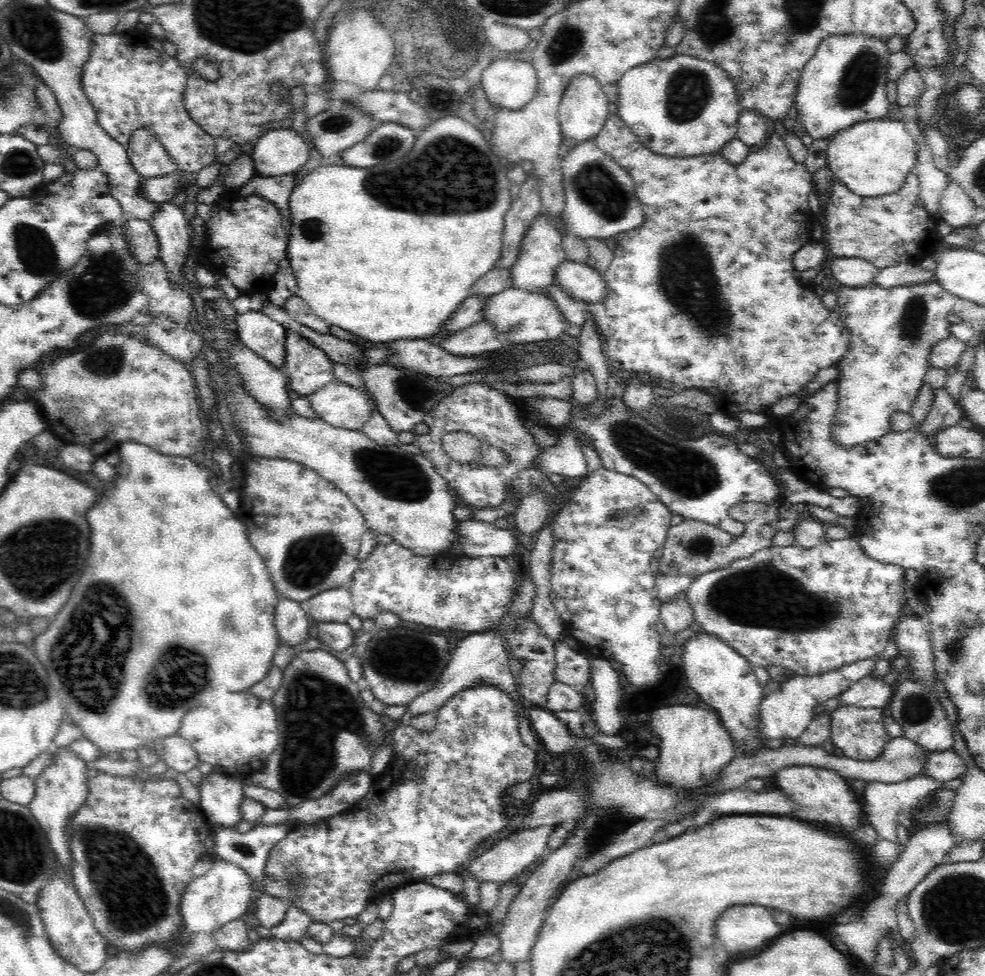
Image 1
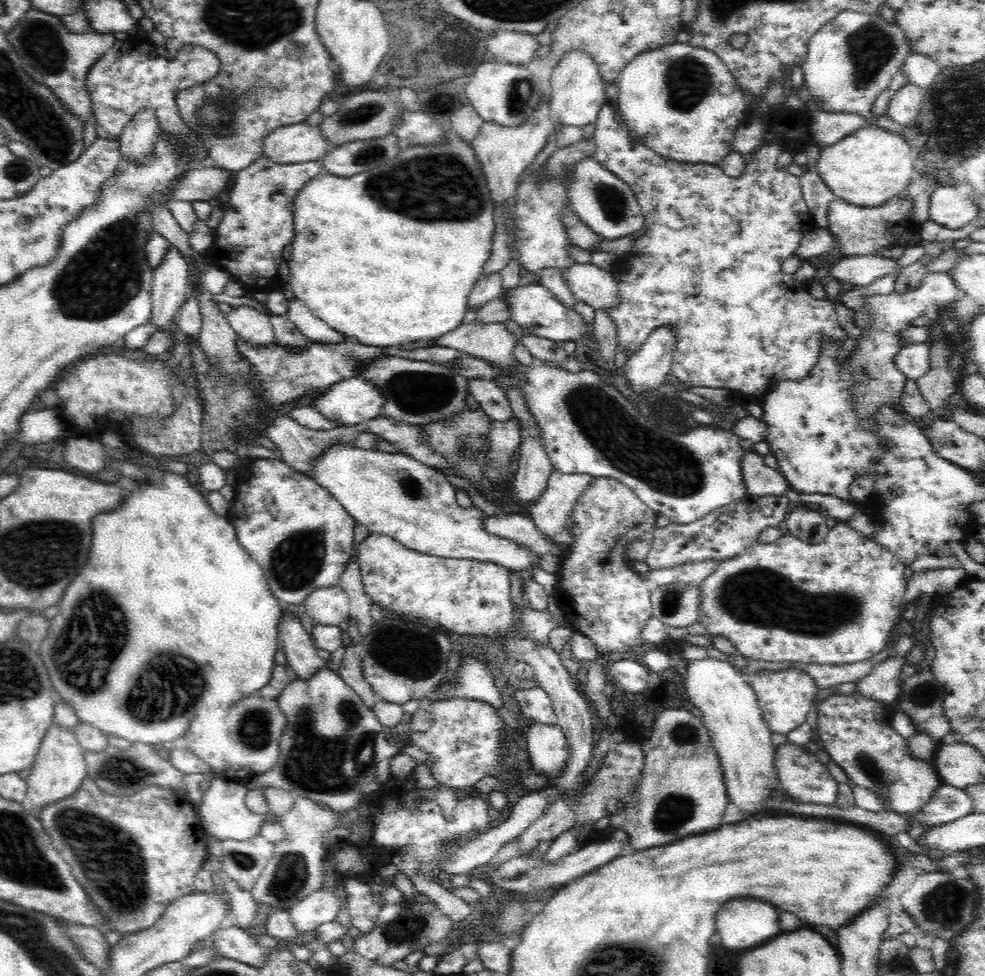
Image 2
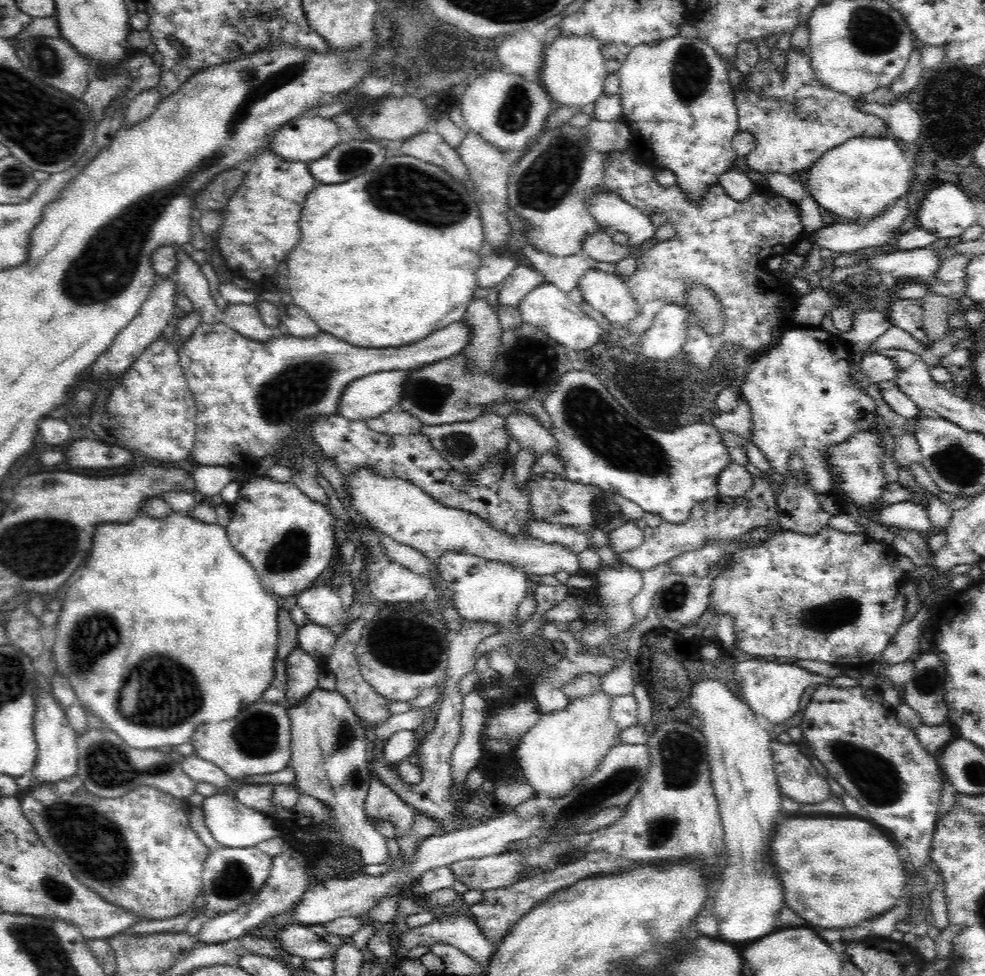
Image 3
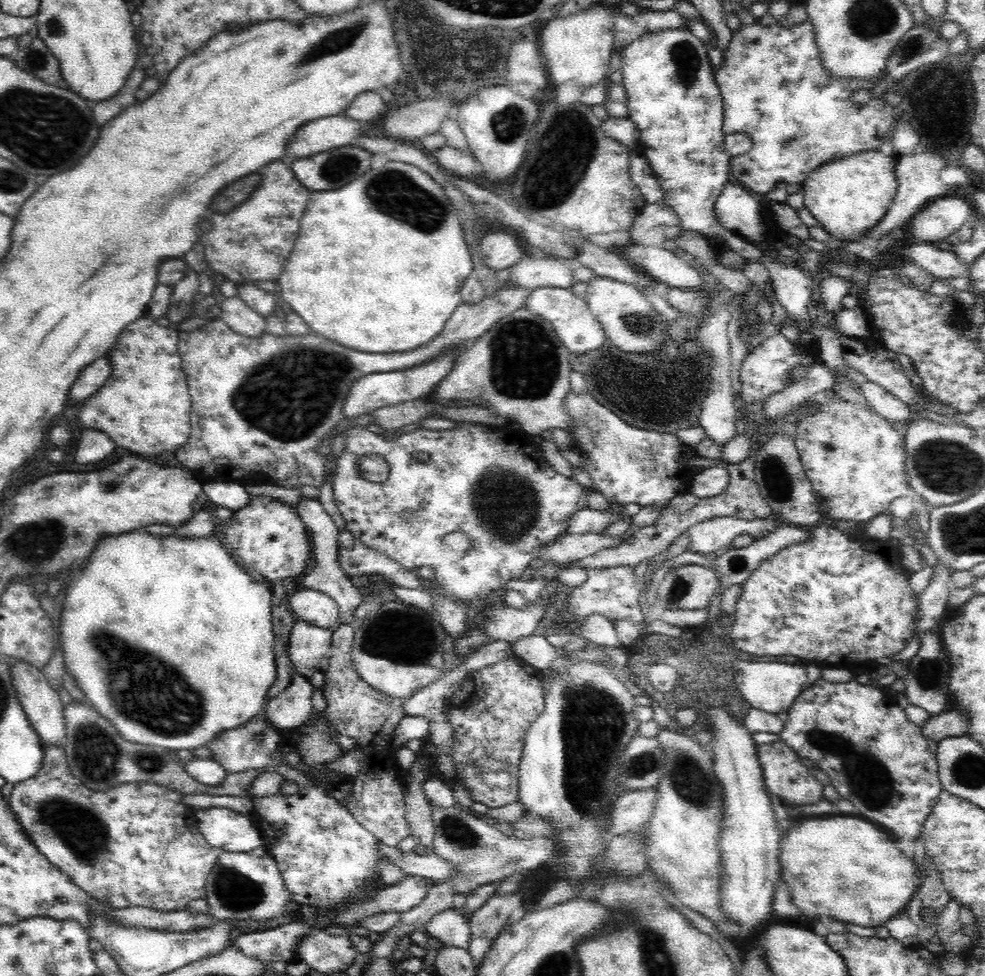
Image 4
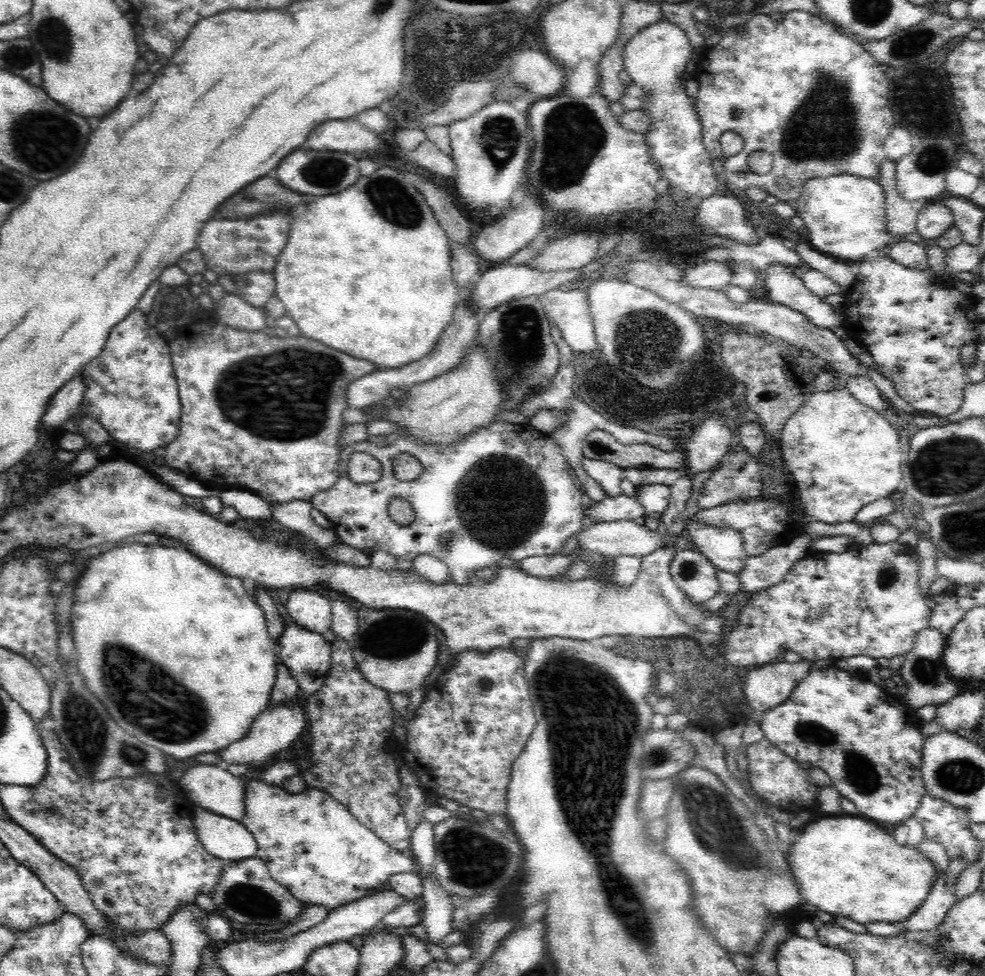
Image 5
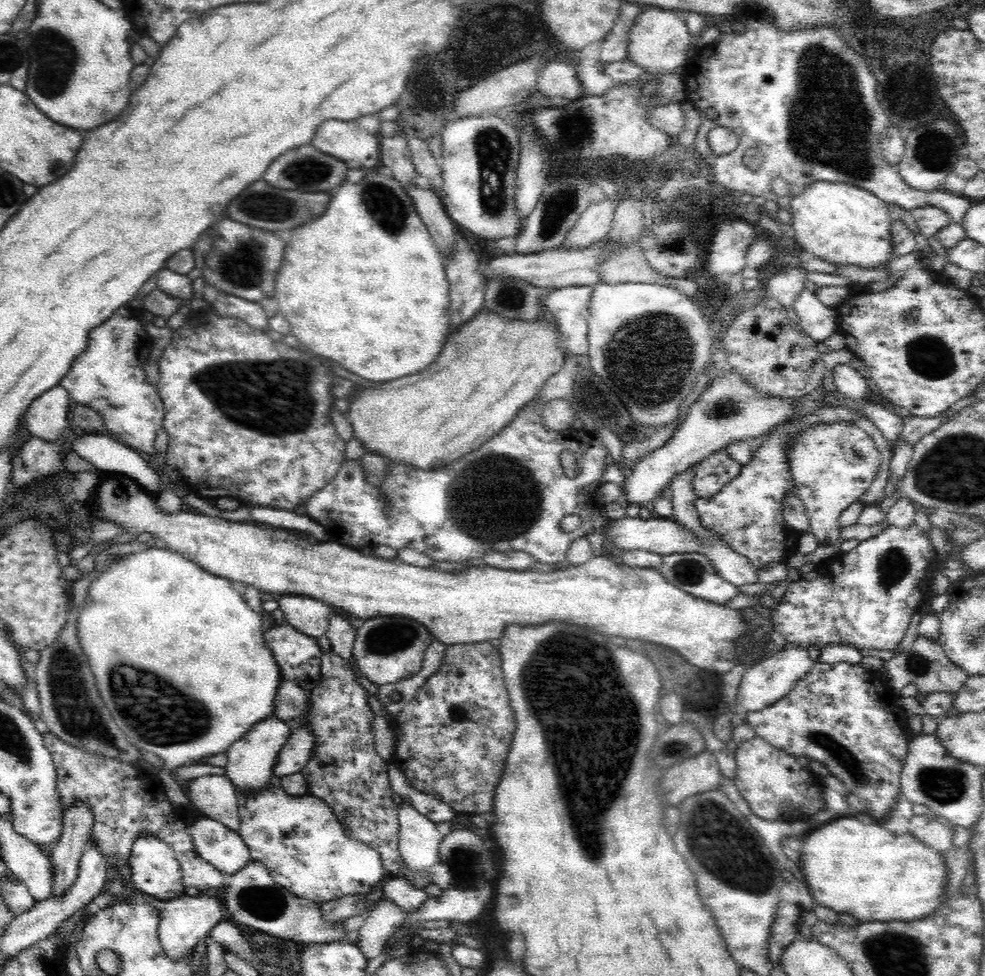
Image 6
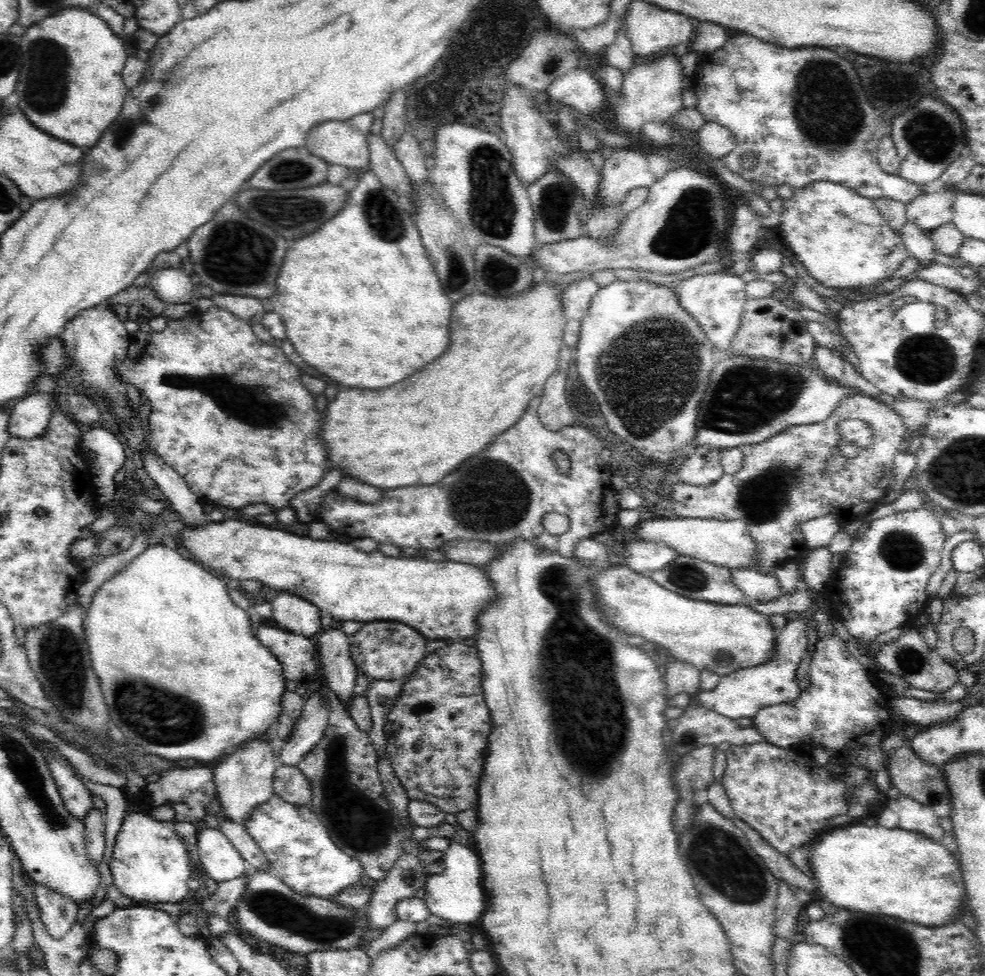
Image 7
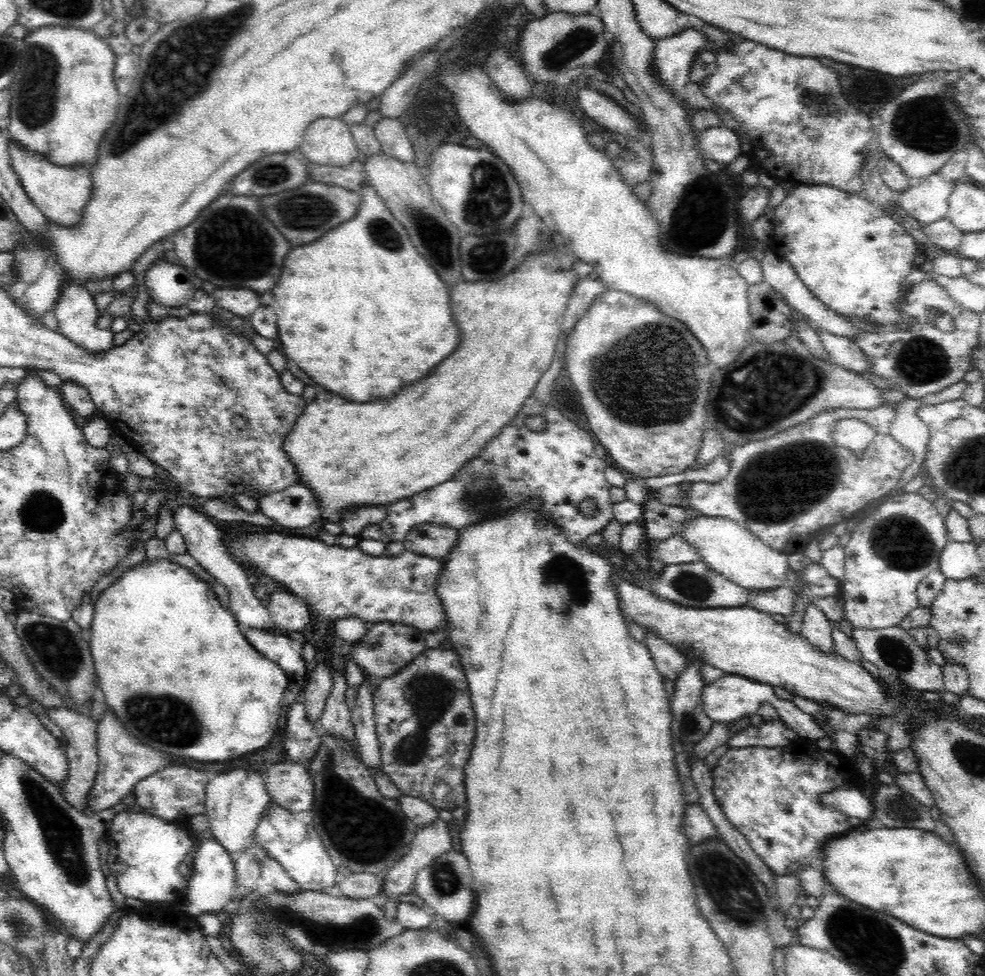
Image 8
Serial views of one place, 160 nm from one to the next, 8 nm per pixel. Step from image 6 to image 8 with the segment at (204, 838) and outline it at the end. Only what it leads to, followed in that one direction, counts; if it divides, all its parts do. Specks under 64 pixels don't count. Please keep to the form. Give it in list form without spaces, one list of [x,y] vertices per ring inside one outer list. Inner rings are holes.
[[[214,838],[200,840],[195,844],[189,862],[191,874],[186,879],[187,888],[175,908],[197,918],[203,912],[217,913],[222,909],[232,907],[232,898],[238,896],[237,888],[235,888],[235,864],[230,853],[222,848],[222,844]]]

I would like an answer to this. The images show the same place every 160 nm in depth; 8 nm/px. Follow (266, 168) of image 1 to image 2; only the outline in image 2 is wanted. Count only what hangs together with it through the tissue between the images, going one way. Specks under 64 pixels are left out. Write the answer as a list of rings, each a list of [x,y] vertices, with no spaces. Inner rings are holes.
[[[300,122],[270,132],[264,138],[263,156],[278,164],[298,164],[323,158],[331,149],[319,125]]]

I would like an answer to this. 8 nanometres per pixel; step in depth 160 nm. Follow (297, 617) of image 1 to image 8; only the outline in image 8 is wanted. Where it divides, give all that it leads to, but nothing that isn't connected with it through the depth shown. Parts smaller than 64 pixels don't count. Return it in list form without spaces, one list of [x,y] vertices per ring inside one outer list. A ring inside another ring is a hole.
[[[252,767],[234,768],[229,772],[220,773],[210,777],[205,793],[205,814],[209,818],[209,828],[214,839],[222,844],[222,848],[226,849],[235,861],[240,852],[251,847],[255,839],[254,832],[271,801],[262,780],[262,772]]]

